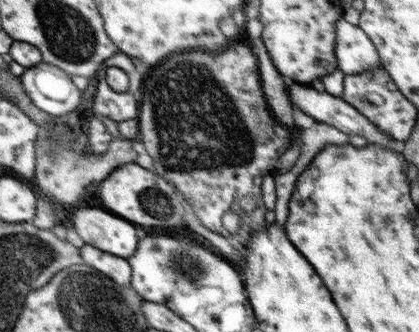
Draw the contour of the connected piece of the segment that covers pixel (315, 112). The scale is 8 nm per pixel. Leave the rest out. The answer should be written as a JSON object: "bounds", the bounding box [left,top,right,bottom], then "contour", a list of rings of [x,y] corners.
{"bounds":[287,82,394,150],"contour":[[[294,82],[287,87],[287,92],[292,102],[293,107],[301,109],[306,115],[313,117],[316,122],[322,122],[332,127],[337,127],[340,131],[348,135],[356,134],[366,137],[368,143],[384,146],[388,150],[393,150],[388,147],[388,143],[394,140],[383,131],[380,131],[371,121],[368,121],[355,107],[352,107],[347,101],[342,98],[334,97],[326,92],[318,92],[310,86],[310,84]]]}

